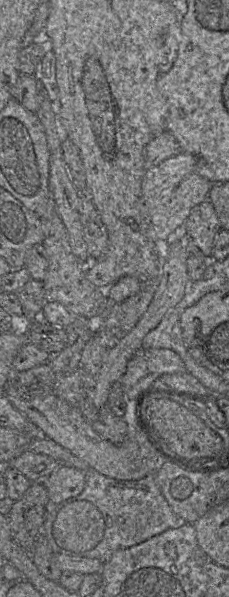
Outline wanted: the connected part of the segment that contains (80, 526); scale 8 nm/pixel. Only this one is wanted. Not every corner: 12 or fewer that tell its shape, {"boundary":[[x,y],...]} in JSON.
{"boundary":[[88,468],[79,495],[49,503],[54,553],[105,563],[186,523],[155,474]]}

